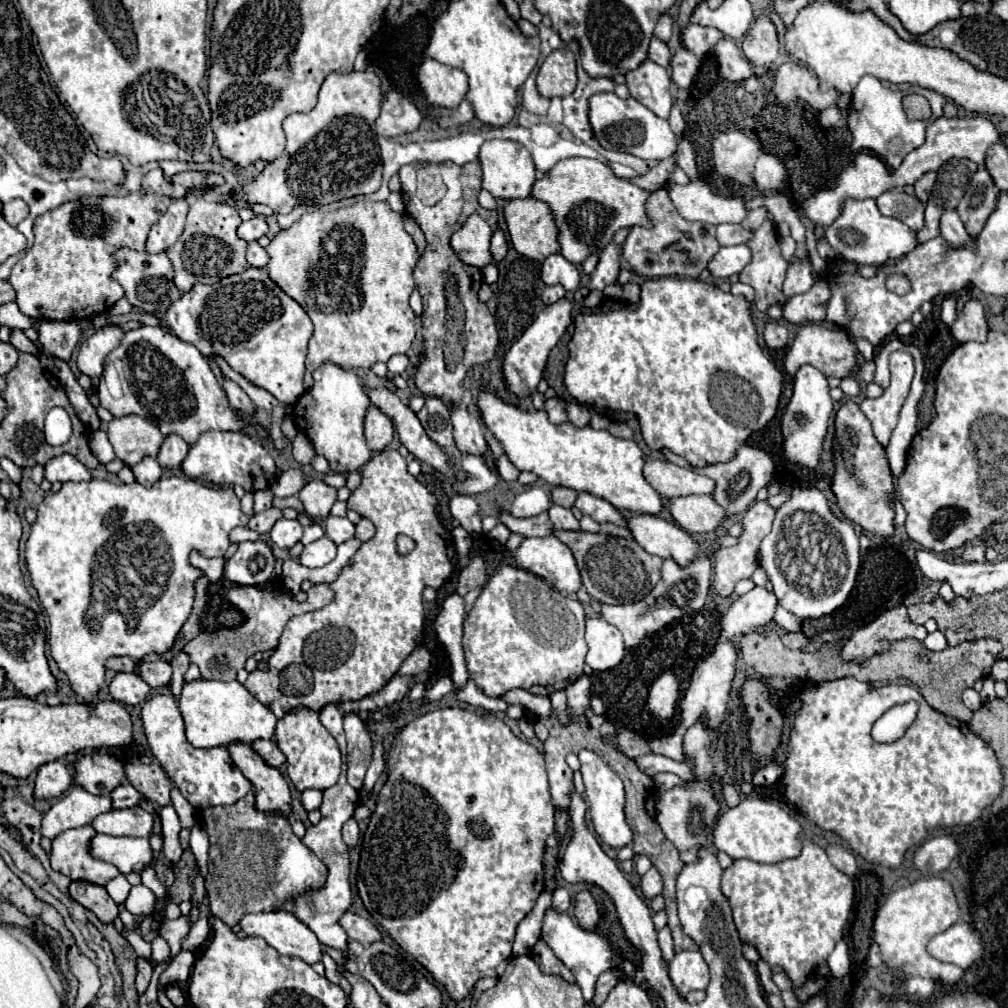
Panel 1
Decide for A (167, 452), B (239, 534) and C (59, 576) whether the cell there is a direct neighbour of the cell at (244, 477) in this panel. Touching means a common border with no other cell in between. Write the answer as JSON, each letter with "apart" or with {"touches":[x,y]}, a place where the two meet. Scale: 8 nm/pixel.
{"A":{"touches":[185,455]},"B":"apart","C":{"touches":[207,483]}}

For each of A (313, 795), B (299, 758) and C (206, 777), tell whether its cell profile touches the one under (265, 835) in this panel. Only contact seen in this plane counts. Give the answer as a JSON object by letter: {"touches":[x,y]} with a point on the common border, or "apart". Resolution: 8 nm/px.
{"A":"apart","B":"apart","C":{"touches":[227,804]}}

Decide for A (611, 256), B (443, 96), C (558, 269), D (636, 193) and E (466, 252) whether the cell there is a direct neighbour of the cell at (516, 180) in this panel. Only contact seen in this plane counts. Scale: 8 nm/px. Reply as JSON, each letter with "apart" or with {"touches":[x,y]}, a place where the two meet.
{"A":"apart","B":"apart","C":"apart","D":{"touches":[532,185]},"E":"apart"}

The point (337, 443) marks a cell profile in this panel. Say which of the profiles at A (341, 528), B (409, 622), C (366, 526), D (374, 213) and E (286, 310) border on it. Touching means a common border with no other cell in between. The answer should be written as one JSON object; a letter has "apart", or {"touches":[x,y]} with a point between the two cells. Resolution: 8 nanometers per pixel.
{"A":"apart","B":{"touches":[367,462]},"C":"apart","D":{"touches":[332,363]},"E":{"touches":[300,395]}}

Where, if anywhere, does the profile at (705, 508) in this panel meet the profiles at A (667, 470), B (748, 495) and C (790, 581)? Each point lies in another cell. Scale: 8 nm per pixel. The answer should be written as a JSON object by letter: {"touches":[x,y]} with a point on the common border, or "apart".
{"A":{"touches":[687,495]},"B":{"touches":[719,505]},"C":"apart"}

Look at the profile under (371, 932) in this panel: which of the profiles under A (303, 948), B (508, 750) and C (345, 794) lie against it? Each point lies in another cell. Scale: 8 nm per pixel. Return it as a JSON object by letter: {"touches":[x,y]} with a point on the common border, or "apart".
{"A":"apart","B":{"touches":[373,921]},"C":{"touches":[341,926]}}

